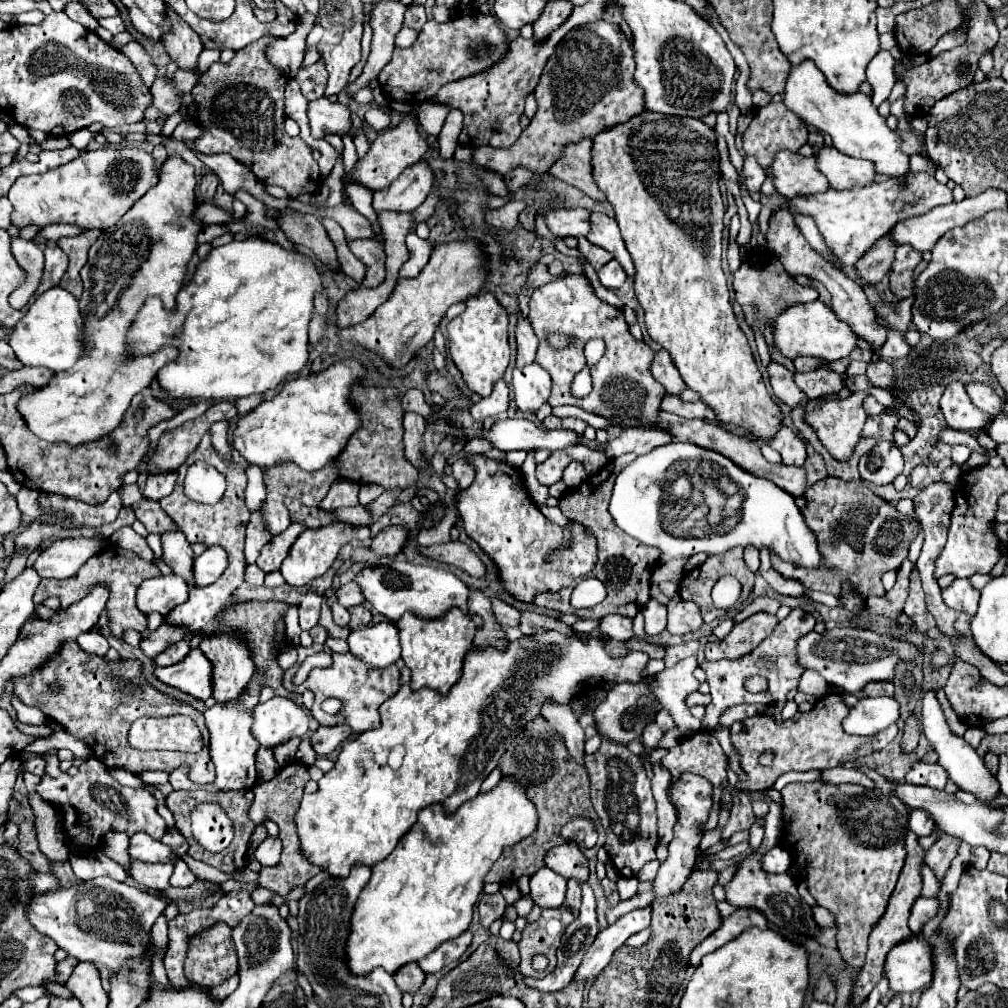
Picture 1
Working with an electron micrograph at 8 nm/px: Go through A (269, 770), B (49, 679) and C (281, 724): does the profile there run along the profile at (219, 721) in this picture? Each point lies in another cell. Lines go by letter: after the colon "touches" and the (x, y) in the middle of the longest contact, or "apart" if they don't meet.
A: touches (256, 764)
B: touches (209, 759)
C: touches (251, 725)

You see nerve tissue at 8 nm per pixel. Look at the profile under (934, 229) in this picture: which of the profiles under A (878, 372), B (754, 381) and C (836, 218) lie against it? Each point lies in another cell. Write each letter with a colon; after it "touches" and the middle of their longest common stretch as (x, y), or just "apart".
A: apart
B: apart
C: touches (919, 215)

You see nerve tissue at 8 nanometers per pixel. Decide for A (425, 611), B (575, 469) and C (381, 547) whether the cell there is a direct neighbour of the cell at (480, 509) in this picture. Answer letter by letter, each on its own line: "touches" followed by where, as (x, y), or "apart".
A: apart
B: apart
C: apart

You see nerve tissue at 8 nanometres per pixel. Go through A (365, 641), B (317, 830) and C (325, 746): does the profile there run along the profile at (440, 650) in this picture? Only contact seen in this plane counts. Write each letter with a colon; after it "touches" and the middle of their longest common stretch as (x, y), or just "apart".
A: touches (398, 639)
B: touches (452, 684)
C: apart

